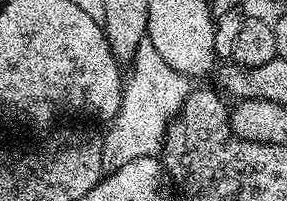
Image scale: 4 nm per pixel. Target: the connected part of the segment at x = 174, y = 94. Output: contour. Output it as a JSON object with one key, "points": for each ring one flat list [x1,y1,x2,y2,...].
{"points":[[153,51,140,53,141,59,133,56,131,60,133,72,124,80,121,104,111,119,113,128,101,139,101,169,105,173,123,169,139,157,156,156,165,145,165,131,191,90,191,79,167,65,163,57,153,55]]}

